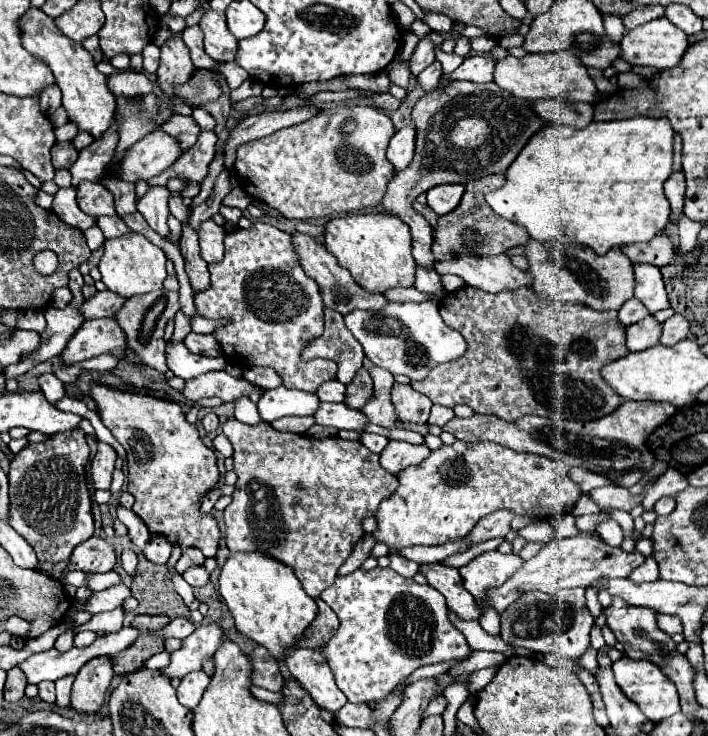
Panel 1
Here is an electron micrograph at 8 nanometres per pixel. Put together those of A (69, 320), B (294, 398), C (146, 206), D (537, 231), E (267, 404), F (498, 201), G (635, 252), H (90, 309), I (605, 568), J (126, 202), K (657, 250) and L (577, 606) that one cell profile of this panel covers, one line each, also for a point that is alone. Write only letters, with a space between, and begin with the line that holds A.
A
B E
C
D F
G K
H
I
J
L

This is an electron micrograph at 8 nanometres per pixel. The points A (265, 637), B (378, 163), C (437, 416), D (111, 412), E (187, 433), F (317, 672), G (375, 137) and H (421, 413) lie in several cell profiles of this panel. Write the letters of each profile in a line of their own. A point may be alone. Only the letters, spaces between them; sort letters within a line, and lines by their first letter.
A
B G
C
D E
F
H

